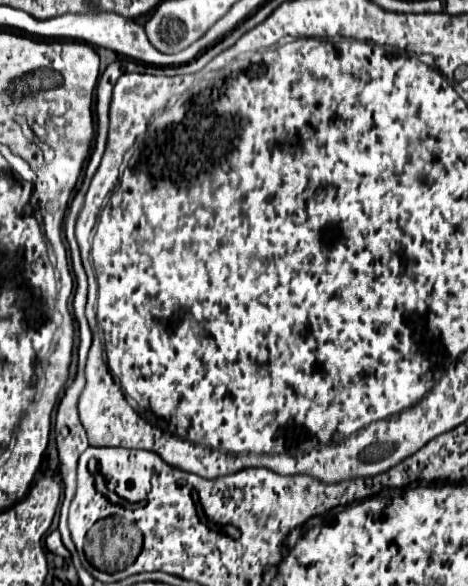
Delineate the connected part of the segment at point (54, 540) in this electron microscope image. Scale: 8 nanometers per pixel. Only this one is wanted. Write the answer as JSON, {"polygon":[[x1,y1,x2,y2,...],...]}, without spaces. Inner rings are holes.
{"polygon":[[59,530,51,532,51,534,47,536,45,544,47,544,47,548,49,548,49,550,51,550,53,554,59,554,59,556,63,556,63,558,71,558,69,550,67,550,67,548,63,546,63,542,61,542,61,536,59,536]]}

